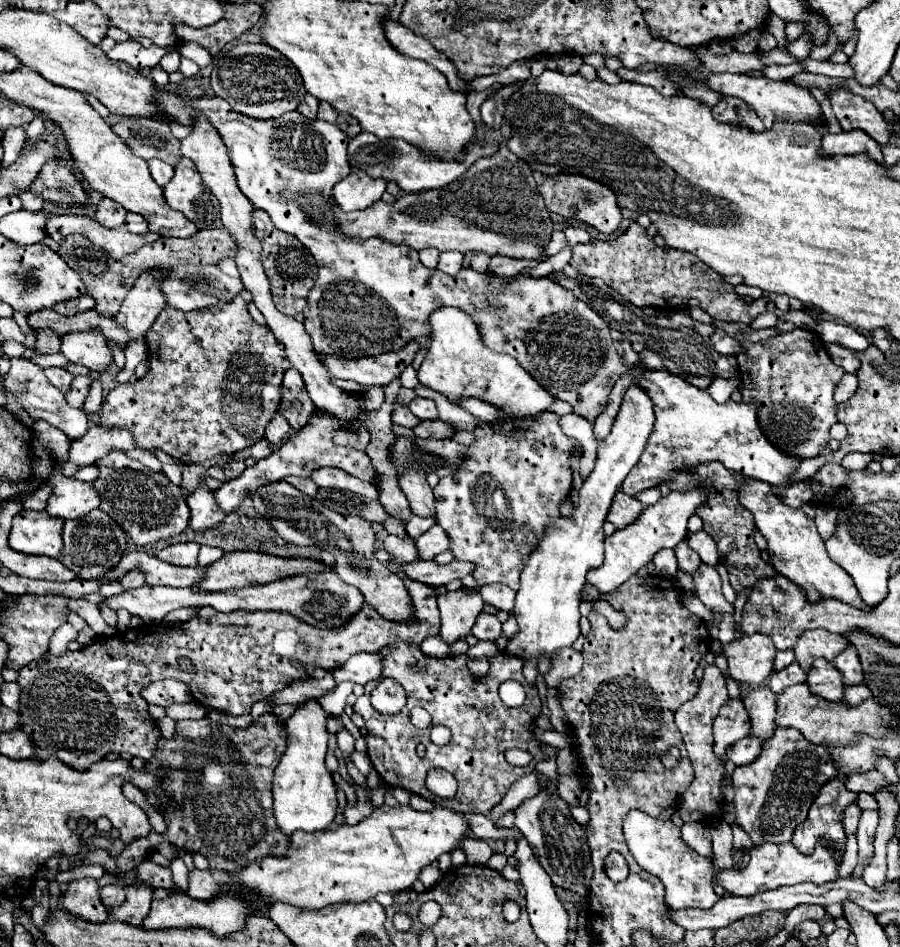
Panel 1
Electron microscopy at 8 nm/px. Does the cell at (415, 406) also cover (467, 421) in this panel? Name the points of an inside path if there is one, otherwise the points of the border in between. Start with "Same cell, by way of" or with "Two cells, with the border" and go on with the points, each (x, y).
Two cells, with the border (418, 397), (429, 397), (429, 399), (434, 400), (436, 406), (438, 407), (439, 419)

